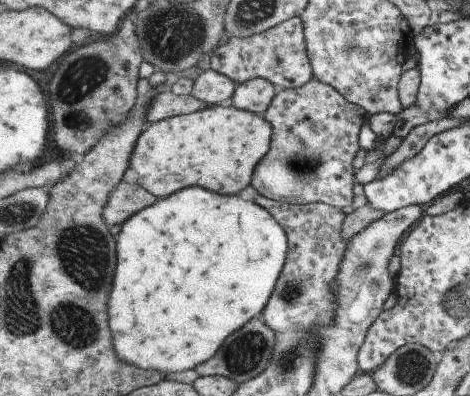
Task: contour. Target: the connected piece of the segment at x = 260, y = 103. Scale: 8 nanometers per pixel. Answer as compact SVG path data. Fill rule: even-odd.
M257 78L238 84L229 104L242 111L264 115L277 92L268 79Z

